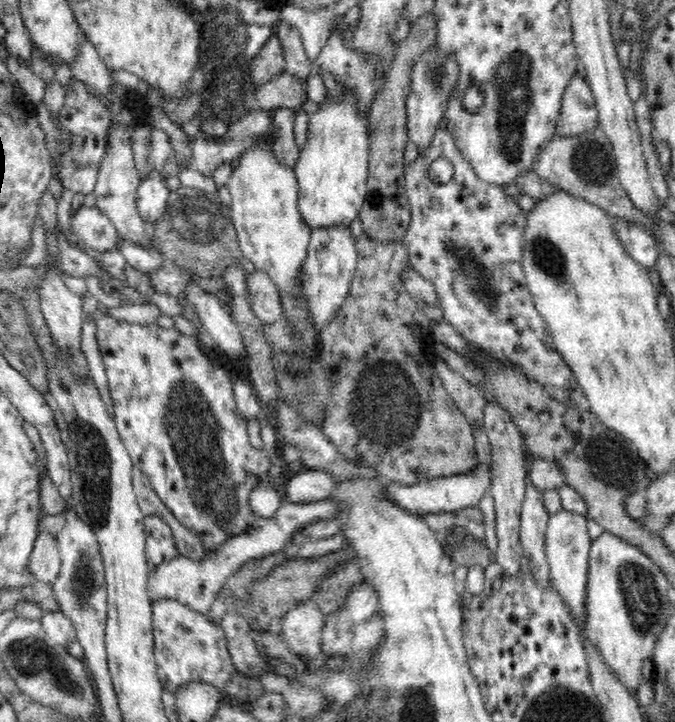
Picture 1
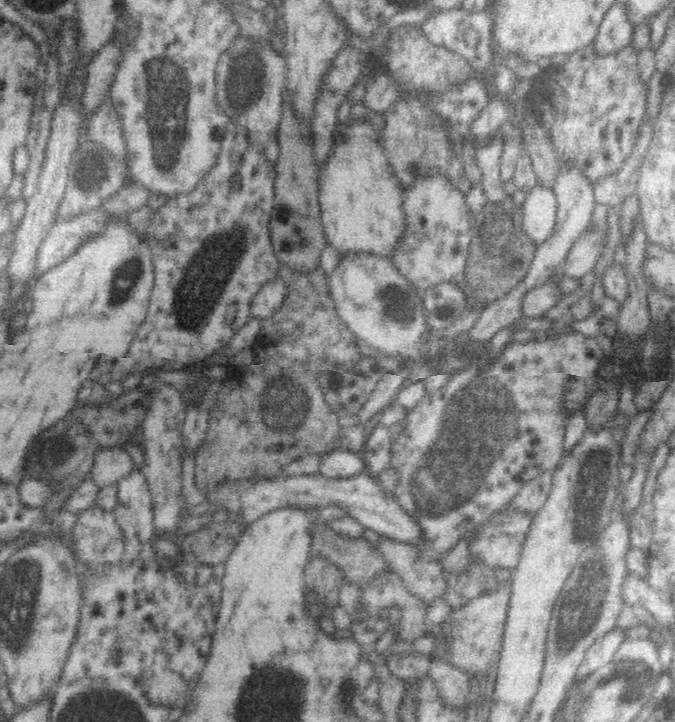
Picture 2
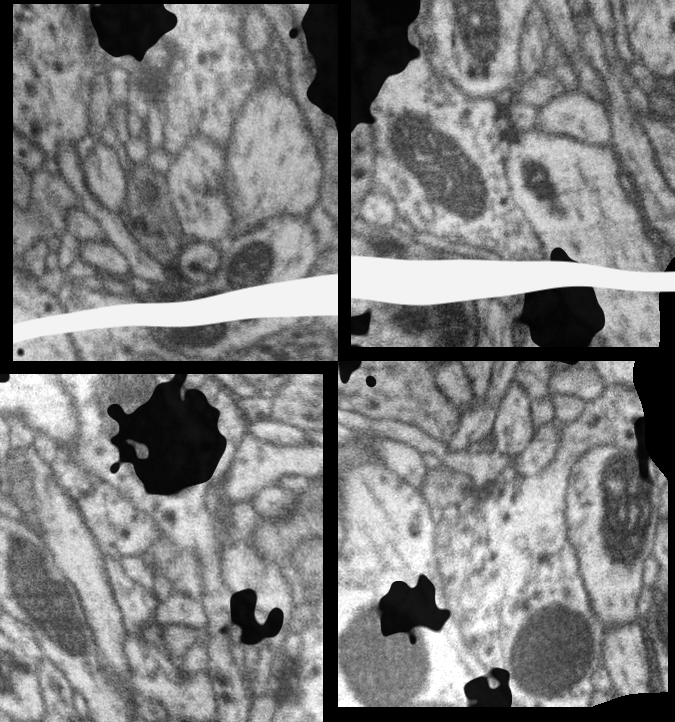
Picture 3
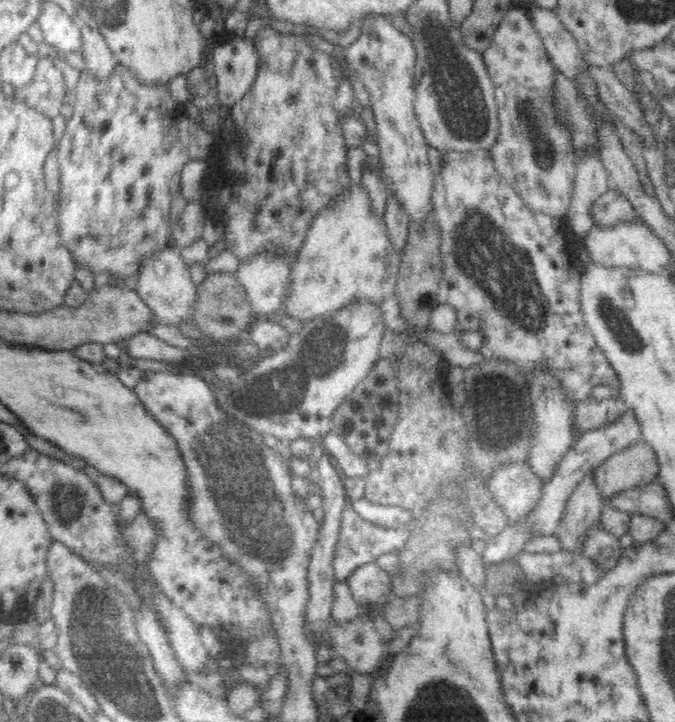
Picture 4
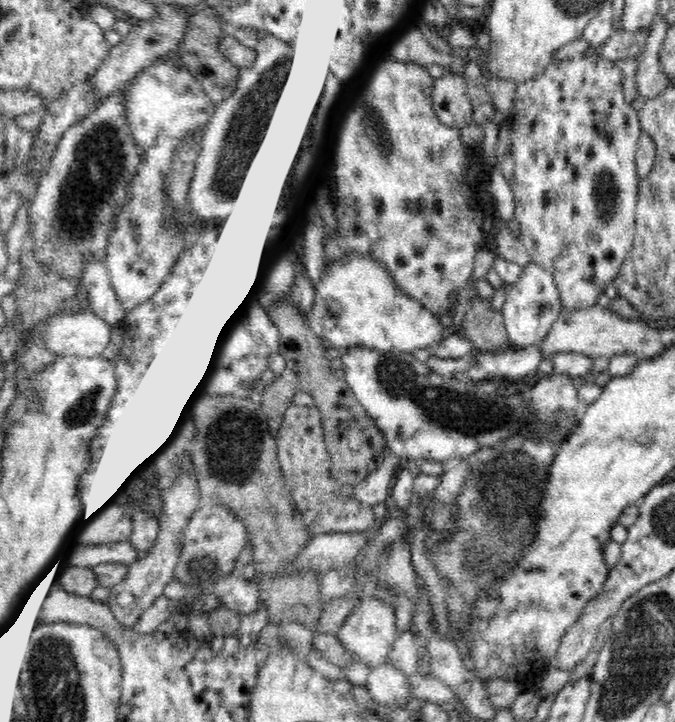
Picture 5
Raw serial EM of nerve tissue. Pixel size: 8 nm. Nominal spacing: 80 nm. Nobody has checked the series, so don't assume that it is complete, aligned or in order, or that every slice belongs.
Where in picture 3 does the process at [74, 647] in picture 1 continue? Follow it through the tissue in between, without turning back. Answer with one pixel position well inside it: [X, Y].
[21, 634]

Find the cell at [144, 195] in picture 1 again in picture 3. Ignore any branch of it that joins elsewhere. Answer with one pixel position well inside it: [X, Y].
[106, 177]

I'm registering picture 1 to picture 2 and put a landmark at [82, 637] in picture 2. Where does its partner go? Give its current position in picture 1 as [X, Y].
[577, 641]

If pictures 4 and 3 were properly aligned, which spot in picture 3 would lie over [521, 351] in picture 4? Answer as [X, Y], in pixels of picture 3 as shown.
[460, 232]

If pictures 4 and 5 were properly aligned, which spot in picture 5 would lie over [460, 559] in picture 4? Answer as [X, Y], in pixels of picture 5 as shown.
[273, 589]

